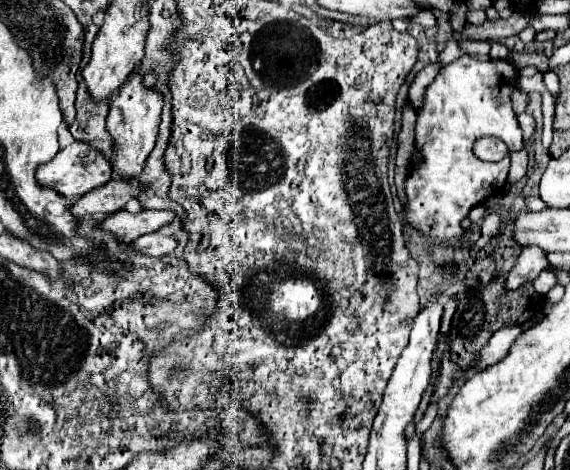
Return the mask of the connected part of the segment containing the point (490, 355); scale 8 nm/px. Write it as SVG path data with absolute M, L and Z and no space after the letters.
M509 326L509 328L497 330L497 332L493 334L493 338L489 340L489 344L485 346L485 354L481 356L481 362L473 364L473 368L483 370L483 368L487 368L487 366L491 366L491 364L503 360L503 358L509 354L511 346L515 344L515 340L517 340L521 334L523 334L523 328L521 328L521 326Z

